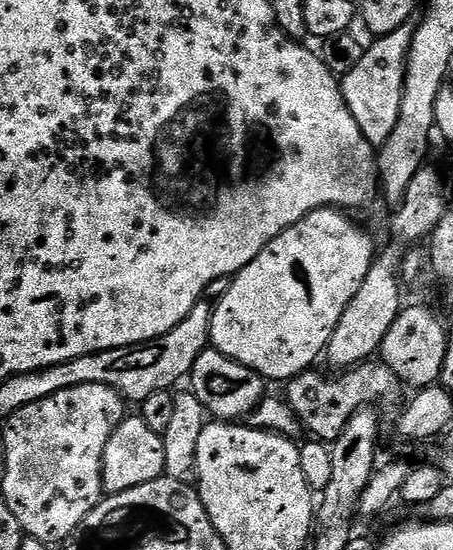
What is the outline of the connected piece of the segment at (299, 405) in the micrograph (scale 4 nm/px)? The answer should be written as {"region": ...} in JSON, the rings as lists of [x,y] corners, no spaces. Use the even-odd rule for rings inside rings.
{"region":[[[364,361],[336,375],[339,375],[336,379],[326,379],[319,369],[303,371],[286,384],[285,392],[287,404],[299,418],[300,428],[304,432],[312,431],[316,440],[328,445],[334,443],[356,411],[371,405],[379,391],[383,395],[389,394],[391,386],[397,383],[391,370],[379,361]]]}

